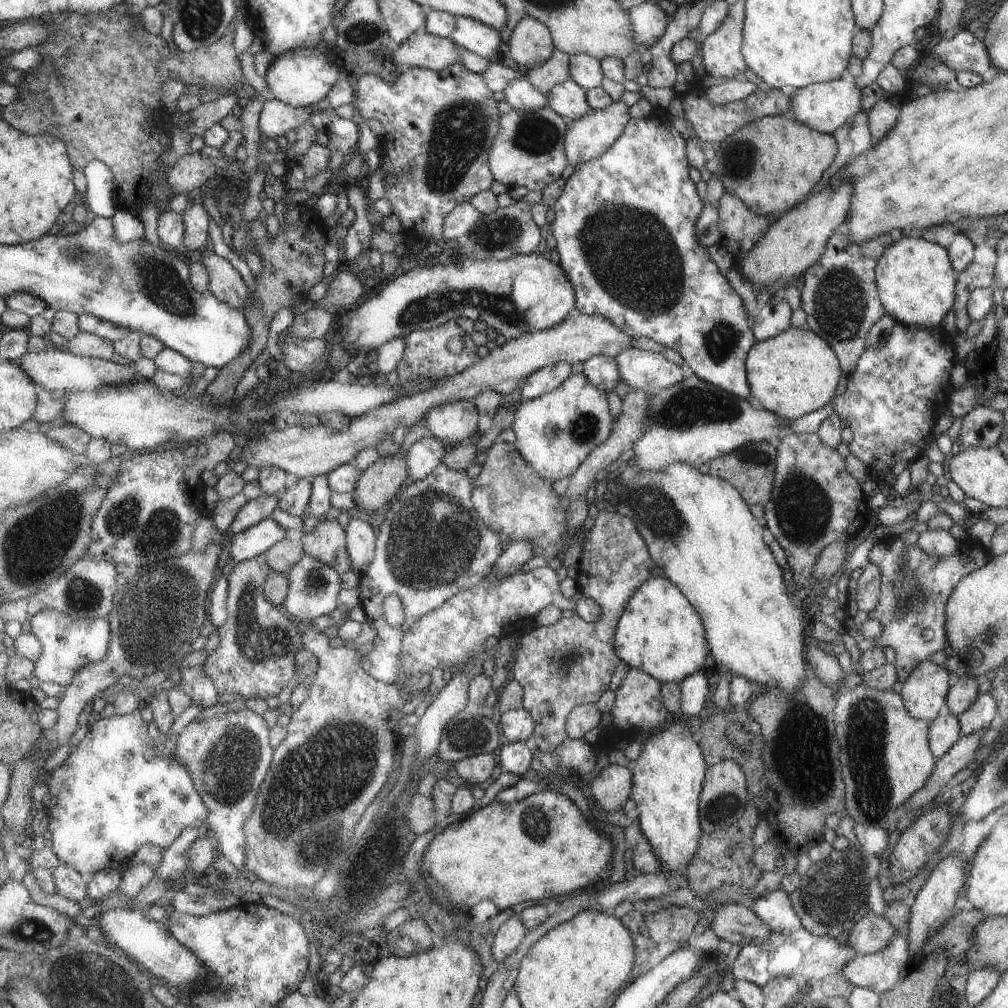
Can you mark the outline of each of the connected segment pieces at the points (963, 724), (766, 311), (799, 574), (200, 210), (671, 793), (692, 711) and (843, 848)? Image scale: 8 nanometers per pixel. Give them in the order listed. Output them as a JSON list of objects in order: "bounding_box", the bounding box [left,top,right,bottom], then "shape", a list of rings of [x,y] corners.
[{"bounding_box":[958,687,997,735],"shape":[[[984,687],[978,692],[976,700],[968,710],[959,714],[958,720],[962,735],[969,735],[971,732],[981,728],[989,728],[997,709],[996,699]]]},{"bounding_box":[751,290,792,341],"shape":[[[784,290],[775,292],[759,309],[751,325],[755,340],[763,341],[784,332],[790,327],[792,311],[784,299]]]},{"bounding_box":[764,432,870,593],"shape":[[[788,432],[778,441],[776,448],[773,495],[764,505],[764,516],[767,527],[774,533],[786,555],[796,584],[802,586],[802,590],[806,593],[811,593],[818,588],[813,580],[814,565],[822,550],[835,540],[848,542],[850,538],[861,537],[862,527],[867,524],[870,517],[870,508],[862,491],[862,485],[846,469],[845,458],[839,453],[837,447],[824,444],[818,433]]]},{"bounding_box":[185,204,210,252],"shape":[[[189,204],[185,210],[187,233],[185,236],[185,251],[201,250],[205,252],[210,240],[210,214],[202,204]]]},{"bounding_box":[631,723,708,876],"shape":[[[672,723],[646,740],[642,754],[633,760],[632,767],[636,768],[636,774],[632,780],[631,798],[637,804],[640,832],[650,843],[661,865],[660,870],[666,875],[680,872],[686,876],[703,831],[699,796],[708,766],[702,750],[687,727]]]},{"bounding_box":[680,672,713,716],"shape":[[[698,672],[681,680],[681,708],[680,711],[686,716],[694,716],[706,706],[708,689],[713,682],[712,674]]]},{"bounding_box":[789,836,870,938],"shape":[[[836,836],[831,846],[838,852],[834,852],[834,856],[826,856],[825,860],[813,862],[799,880],[798,886],[789,894],[795,913],[801,920],[802,928],[813,935],[838,938],[844,930],[850,931],[870,910],[867,903],[870,878],[866,875],[866,868],[862,866],[862,848],[858,848],[858,844],[856,836],[852,836],[850,841],[844,836]]]}]

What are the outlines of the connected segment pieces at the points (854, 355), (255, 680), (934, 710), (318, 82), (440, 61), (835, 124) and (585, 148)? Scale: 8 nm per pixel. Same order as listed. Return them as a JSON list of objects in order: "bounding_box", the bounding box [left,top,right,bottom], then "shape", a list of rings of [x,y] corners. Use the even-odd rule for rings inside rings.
[{"bounding_box":[800,220,892,376],"shape":[[[846,220],[834,229],[822,256],[801,274],[804,286],[800,308],[807,314],[807,328],[821,336],[834,350],[845,376],[856,368],[860,356],[867,349],[866,337],[870,328],[884,316],[885,310],[875,283],[875,268],[877,260],[892,243],[890,233],[868,243],[851,243]]]},{"bounding_box":[204,553,304,699],"shape":[[[264,553],[239,563],[229,577],[229,619],[224,626],[218,628],[220,645],[215,647],[214,652],[204,662],[207,675],[212,678],[220,693],[230,691],[242,695],[244,699],[267,699],[278,696],[294,678],[299,679],[297,656],[304,650],[304,642],[298,622],[288,611],[275,605],[265,593],[265,584],[274,571]]]},{"bounding_box":[900,660,951,723],"shape":[[[927,660],[920,662],[902,682],[900,694],[906,712],[929,723],[936,719],[946,704],[950,676],[951,672],[942,665]]]},{"bounding_box":[266,47,340,107],"shape":[[[296,47],[277,57],[268,69],[266,80],[270,96],[295,107],[312,107],[321,103],[337,86],[340,68],[326,54],[314,47]]]},{"bounding_box":[393,30,462,71],"shape":[[[422,30],[402,43],[393,53],[393,59],[399,65],[443,71],[460,61],[462,50],[451,37],[439,37]]]},{"bounding_box":[791,74,863,134],"shape":[[[846,74],[821,83],[812,83],[805,87],[791,91],[791,110],[794,118],[821,133],[832,134],[834,130],[844,124],[850,124],[860,112],[863,94],[862,89],[852,81],[846,79]],[[792,92],[796,92],[792,96]]]},{"bounding_box":[563,100,630,167],"shape":[[[622,100],[618,102],[612,101],[610,106],[602,110],[589,108],[584,116],[570,121],[563,140],[569,164],[577,167],[579,164],[599,157],[607,148],[610,148],[610,145],[614,144],[614,141],[620,136],[630,118],[628,109],[629,106]]]}]

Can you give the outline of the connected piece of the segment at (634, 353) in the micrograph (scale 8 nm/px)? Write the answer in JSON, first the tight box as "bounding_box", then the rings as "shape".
{"bounding_box":[615,345,692,389],"shape":[[[630,345],[615,356],[621,380],[634,389],[667,389],[692,374],[685,365],[677,365],[662,353]]]}

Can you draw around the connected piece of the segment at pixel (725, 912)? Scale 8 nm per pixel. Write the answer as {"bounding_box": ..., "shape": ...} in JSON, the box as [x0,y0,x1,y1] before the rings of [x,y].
{"bounding_box":[710,903,771,947],"shape":[[[728,903],[728,904],[722,904],[720,908],[718,908],[716,911],[716,914],[714,914],[714,923],[711,927],[711,921],[710,921],[710,928],[714,930],[714,932],[720,936],[720,938],[724,938],[724,940],[731,942],[732,944],[739,944],[742,947],[746,945],[755,945],[760,943],[765,943],[771,935],[771,930],[769,929],[769,926],[763,922],[763,920],[755,914],[755,912],[750,908],[750,904],[741,904],[741,903]]]}

